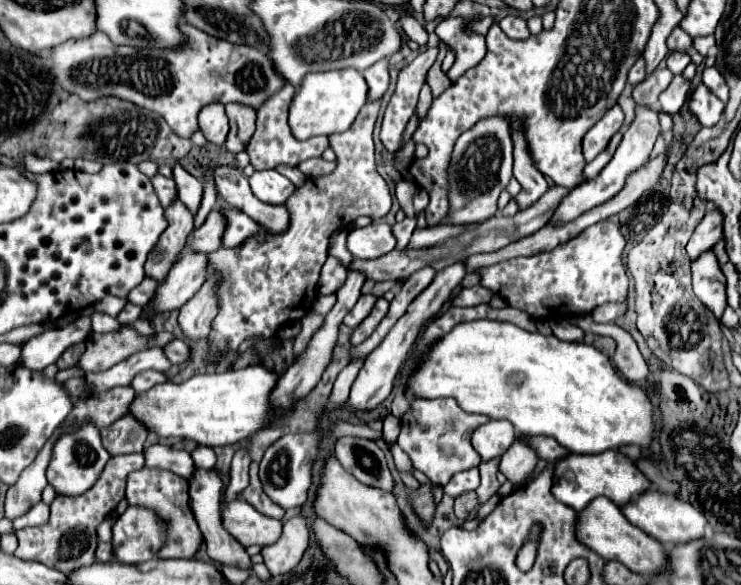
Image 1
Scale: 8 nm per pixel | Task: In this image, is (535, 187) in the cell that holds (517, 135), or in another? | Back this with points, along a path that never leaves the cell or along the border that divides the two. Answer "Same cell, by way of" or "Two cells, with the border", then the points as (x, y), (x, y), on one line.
Same cell, by way of (529, 182)

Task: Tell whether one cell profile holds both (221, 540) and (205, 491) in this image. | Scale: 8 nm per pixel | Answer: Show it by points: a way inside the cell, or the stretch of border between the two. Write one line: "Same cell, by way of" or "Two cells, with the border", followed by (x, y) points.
Same cell, by way of (206, 517)

